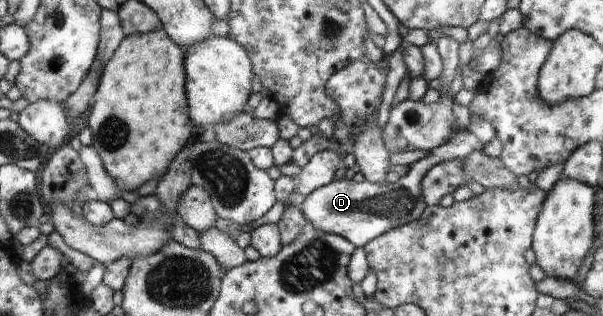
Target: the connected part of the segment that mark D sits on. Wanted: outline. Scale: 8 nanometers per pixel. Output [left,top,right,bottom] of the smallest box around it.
[298,131,484,248]

